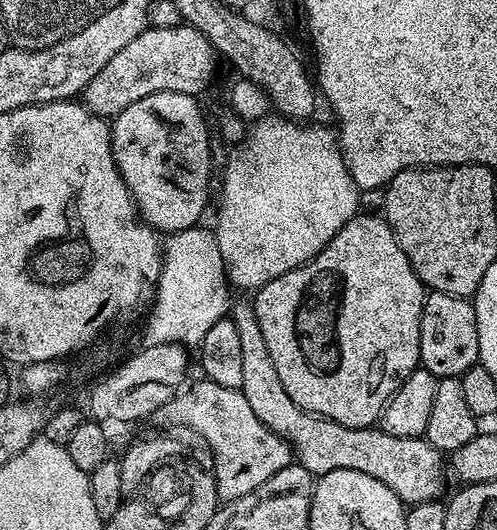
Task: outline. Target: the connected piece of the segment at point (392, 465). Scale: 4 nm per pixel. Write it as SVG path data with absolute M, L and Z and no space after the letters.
M248 304L236 306L231 309L230 318L238 326L238 343L242 346L242 386L239 390L246 402L250 402L250 410L258 414L258 422L287 440L295 459L307 472L322 477L339 468L362 470L362 474L370 474L370 478L378 478L378 482L390 486L390 490L394 490L394 494L408 506L440 498L444 492L445 453L423 438L398 438L386 434L379 426L339 424L299 408L292 403L290 394L282 390L278 370L274 362L270 362L270 346L266 338L262 338L257 309Z

